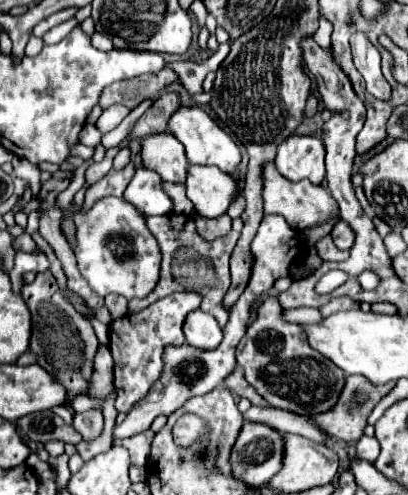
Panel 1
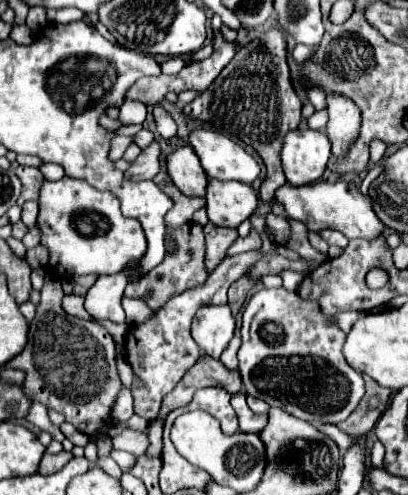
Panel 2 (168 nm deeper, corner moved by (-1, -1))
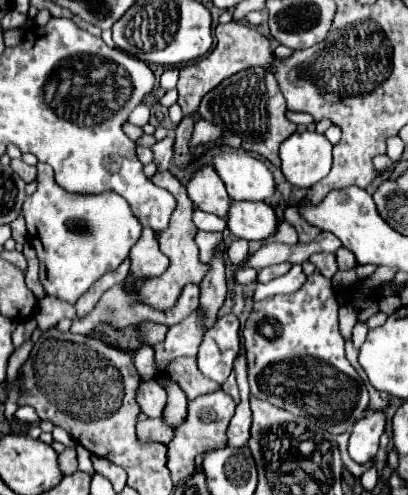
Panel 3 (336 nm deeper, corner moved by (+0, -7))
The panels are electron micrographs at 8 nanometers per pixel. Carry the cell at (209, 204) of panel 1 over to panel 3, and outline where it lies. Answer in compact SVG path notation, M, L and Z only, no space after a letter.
M233 202L227 224L237 238L265 242L277 232L279 218L267 202Z

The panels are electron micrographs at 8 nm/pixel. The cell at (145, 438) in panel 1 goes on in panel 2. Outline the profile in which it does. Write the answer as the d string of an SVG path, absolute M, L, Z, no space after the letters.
M112 450L111 456L116 464L122 468L122 472L128 472L136 464L136 456L128 454L128 452L122 452L122 450Z

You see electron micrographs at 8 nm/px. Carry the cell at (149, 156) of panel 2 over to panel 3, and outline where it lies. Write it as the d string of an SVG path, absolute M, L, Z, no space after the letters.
M167 136L153 146L155 164L159 166L159 170L169 170L169 164L171 164L171 158L173 158L173 144L175 144L175 138Z

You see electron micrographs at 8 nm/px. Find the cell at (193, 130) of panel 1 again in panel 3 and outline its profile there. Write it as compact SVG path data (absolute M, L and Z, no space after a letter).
M224 146L213 162L233 200L265 202L275 194L273 172L250 153Z

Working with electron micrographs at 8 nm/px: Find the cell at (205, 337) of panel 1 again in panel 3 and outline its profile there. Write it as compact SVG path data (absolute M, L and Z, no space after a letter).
M235 314L217 318L217 324L205 332L199 346L197 366L201 368L201 374L215 380L217 384L223 384L233 370L239 342L239 318Z

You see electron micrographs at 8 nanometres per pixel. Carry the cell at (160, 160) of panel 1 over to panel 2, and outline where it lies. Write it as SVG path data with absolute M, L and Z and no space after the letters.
M188 144L176 148L172 154L166 156L166 170L182 194L204 196L208 176Z

